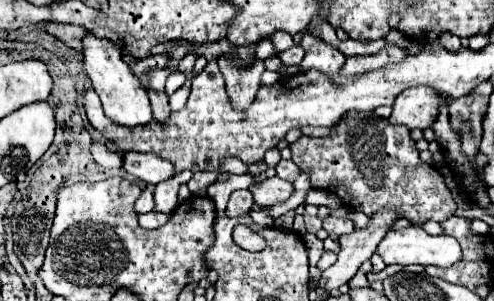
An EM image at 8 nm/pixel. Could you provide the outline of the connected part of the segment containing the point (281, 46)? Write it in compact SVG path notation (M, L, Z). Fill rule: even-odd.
M275 32L275 34L271 34L269 38L271 38L273 44L277 46L277 52L283 52L283 50L287 50L287 48L293 46L293 38L291 38L287 32Z

